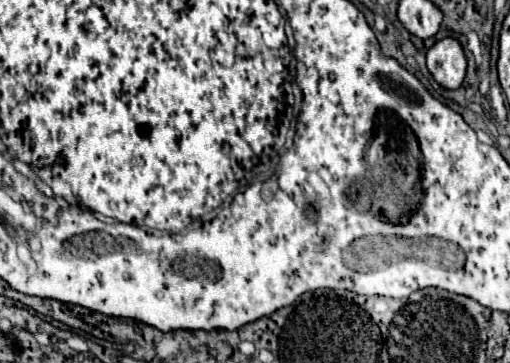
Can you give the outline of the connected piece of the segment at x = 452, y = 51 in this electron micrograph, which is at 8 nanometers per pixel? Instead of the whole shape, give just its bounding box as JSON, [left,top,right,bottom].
[426,36,466,88]

